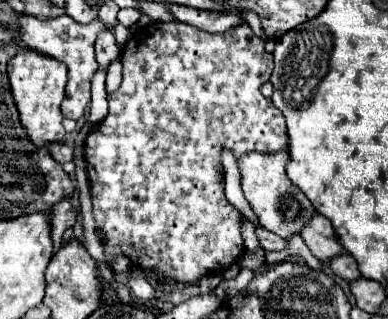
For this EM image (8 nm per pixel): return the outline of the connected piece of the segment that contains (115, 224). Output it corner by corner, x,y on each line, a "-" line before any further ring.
150,23
146,27
140,27
136,33
132,33
130,41
124,45
122,51
122,83
120,87
108,95
110,111
108,117
94,125
84,141
84,157
86,157
86,173
92,193
92,213
96,219
96,225
104,231
106,243
104,253
108,257
108,263
114,255
126,255
132,261
132,269
154,269
164,277
172,277
176,281
192,283
196,279
202,279
210,273
220,273
228,265
236,263
240,255
244,253
244,241
240,237
240,211
232,207
224,195
224,181
220,177
220,153
224,147
228,147
234,157
238,159
244,155
244,151
288,151
288,135
286,135
286,123
284,115
276,111
270,99
266,99
260,93
262,83
266,83
272,75
272,53
264,49
264,39
256,37
248,23
244,27
234,27
234,31
226,33
206,33
202,29
196,29
192,25
184,23

